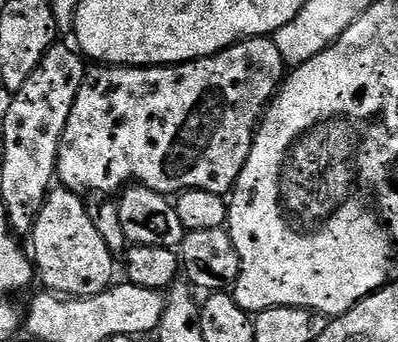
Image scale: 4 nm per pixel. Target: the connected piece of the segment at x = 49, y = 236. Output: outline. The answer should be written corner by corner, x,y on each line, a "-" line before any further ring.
54,188
45,198
45,205
33,224
31,240
31,260
46,290
66,298
94,297
108,289
114,280
115,254
103,243
103,235
95,231
86,202
70,189

